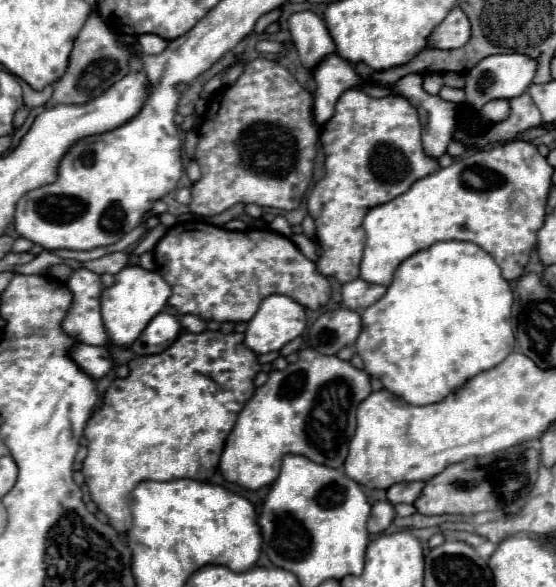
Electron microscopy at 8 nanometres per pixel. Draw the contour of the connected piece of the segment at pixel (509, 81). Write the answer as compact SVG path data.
M495 54L481 60L473 70L465 76L465 106L473 112L479 112L487 102L491 100L511 100L515 96L521 96L527 86L533 82L537 70L537 62L523 54Z

